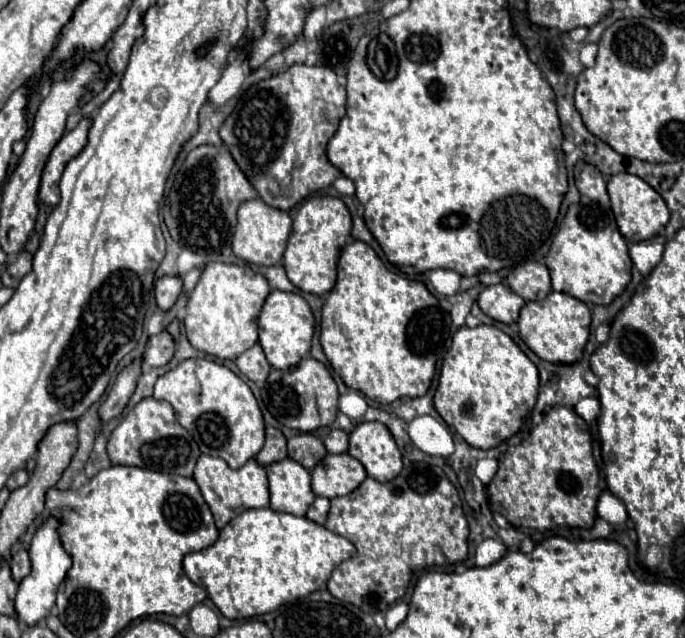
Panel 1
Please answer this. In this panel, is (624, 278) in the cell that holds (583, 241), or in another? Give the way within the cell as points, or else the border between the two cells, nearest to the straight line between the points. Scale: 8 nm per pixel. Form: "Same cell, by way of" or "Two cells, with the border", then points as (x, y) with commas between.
Same cell, by way of (590, 248), (600, 269)

